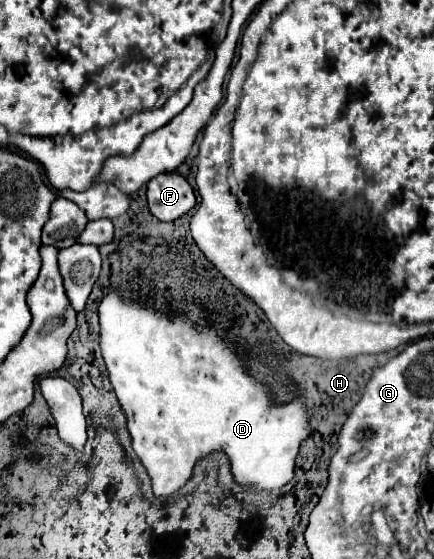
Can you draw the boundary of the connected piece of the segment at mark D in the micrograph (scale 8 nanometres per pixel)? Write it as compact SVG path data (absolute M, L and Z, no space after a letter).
M109 293L99 305L101 349L113 391L127 415L133 451L145 465L157 497L175 493L193 471L193 465L211 451L225 451L237 483L255 489L283 487L293 477L295 457L303 439L311 433L309 415L301 399L275 405L269 393L245 373L245 363L235 355L235 345L221 343L217 329L167 319L153 309Z

